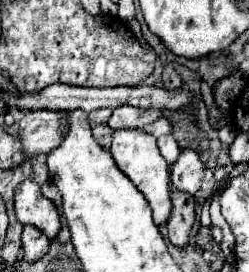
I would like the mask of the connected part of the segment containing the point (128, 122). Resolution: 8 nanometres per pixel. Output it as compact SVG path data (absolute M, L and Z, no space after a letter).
M122 105L116 107L112 111L112 117L108 121L108 125L112 129L142 129L146 125L150 125L152 121L156 121L158 117L162 117L162 109L138 109L138 107L130 107L130 105Z

